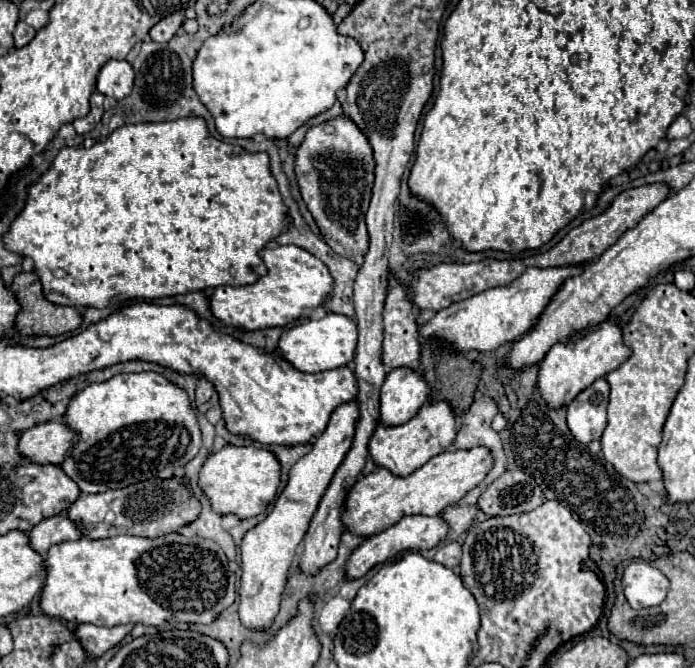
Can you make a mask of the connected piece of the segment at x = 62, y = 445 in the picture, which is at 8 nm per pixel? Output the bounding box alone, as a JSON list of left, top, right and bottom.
[19,423,77,465]

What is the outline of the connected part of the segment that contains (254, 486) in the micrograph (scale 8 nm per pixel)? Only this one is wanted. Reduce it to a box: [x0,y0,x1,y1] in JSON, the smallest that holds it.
[199,445,281,519]

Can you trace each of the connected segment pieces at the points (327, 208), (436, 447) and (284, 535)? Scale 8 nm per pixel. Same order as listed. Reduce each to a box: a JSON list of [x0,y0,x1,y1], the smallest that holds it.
[[295,117,375,265],[371,401,457,475],[239,403,359,629]]

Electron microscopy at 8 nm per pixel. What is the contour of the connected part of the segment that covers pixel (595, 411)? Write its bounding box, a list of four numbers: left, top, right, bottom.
[567,379,609,445]

